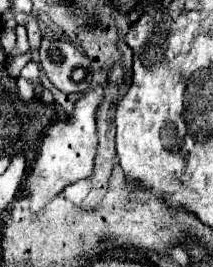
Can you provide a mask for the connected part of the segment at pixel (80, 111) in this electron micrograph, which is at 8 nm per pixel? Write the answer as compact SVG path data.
M95 87L87 95L79 97L75 103L73 115L67 117L65 123L53 123L41 141L37 161L29 173L29 179L25 183L25 189L31 197L31 211L39 211L45 207L47 201L51 201L55 195L63 191L65 185L85 179L93 171L93 157L97 151L97 135L95 135L95 109L99 107L103 99L103 89Z

